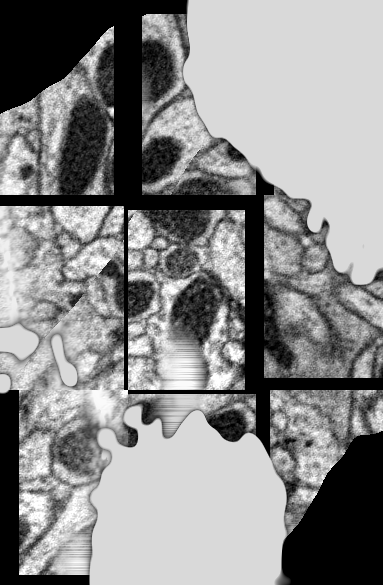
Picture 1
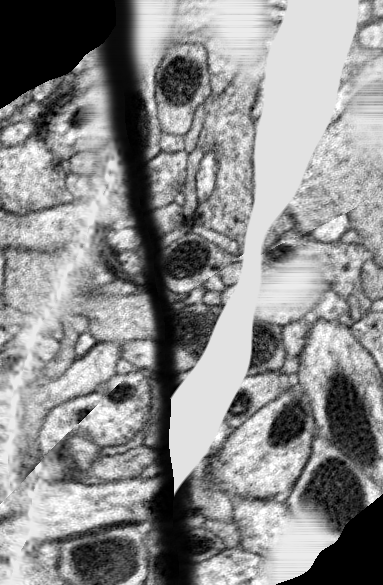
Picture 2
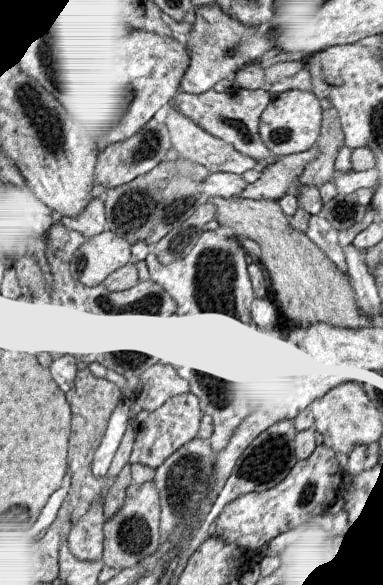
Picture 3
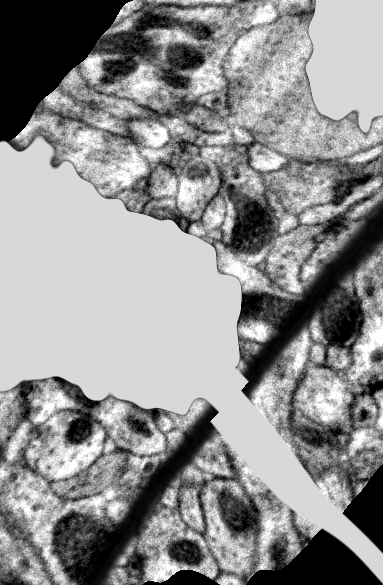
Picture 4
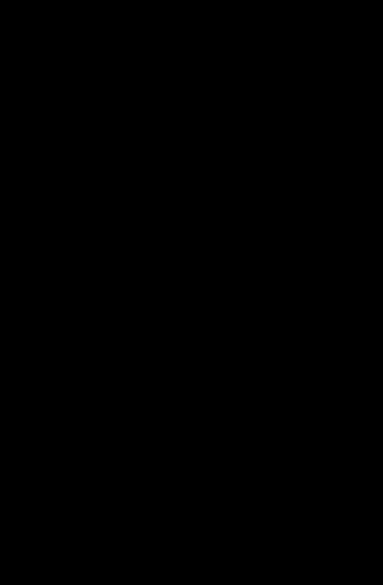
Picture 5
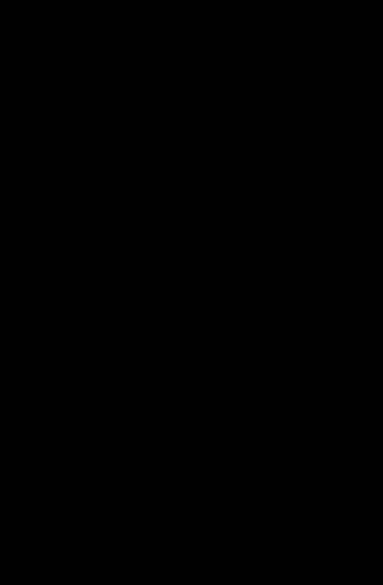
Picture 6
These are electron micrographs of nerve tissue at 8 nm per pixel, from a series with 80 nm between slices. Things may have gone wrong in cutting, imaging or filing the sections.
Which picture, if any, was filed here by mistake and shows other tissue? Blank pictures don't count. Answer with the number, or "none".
none

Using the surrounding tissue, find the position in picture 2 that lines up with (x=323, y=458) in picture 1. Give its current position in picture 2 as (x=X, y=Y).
(x=11, y=164)

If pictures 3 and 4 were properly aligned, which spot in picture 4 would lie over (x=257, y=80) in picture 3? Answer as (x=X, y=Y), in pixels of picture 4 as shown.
(x=14, y=418)

